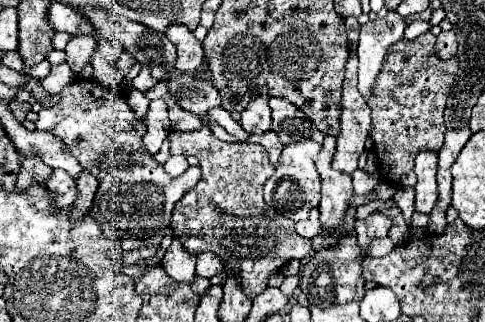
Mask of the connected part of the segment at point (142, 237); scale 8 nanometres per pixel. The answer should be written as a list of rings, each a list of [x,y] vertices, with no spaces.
[[[75,78],[61,90],[59,102],[39,110],[35,130],[57,136],[67,146],[67,152],[79,160],[83,170],[99,180],[91,218],[107,238],[121,242],[125,252],[143,246],[159,246],[163,236],[169,234],[175,204],[201,178],[199,166],[187,168],[177,178],[171,178],[163,170],[163,164],[159,164],[143,144],[147,124],[129,108],[127,92],[123,88],[115,90],[113,86],[103,86],[95,80]]]

